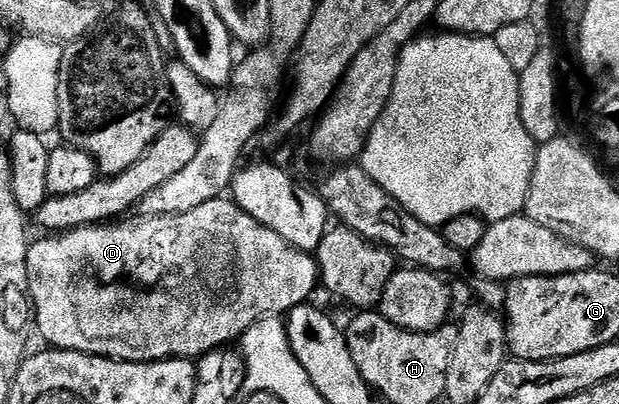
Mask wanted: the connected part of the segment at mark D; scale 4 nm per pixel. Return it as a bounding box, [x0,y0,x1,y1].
[27,196,319,362]

